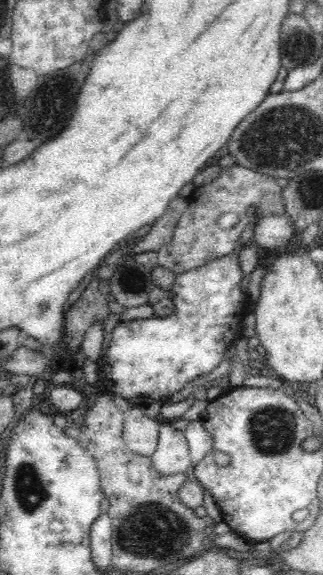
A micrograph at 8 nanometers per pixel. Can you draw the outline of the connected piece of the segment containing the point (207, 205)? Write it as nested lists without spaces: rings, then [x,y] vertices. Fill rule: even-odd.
[[[235,164],[222,168],[216,180],[211,184],[196,188],[188,198],[189,206],[182,214],[172,240],[156,251],[159,266],[174,274],[184,273],[186,270],[196,269],[208,261],[217,260],[235,252],[238,247],[236,241],[244,232],[245,227],[251,223],[248,208],[256,207],[259,219],[268,217],[272,213],[284,213],[287,209],[282,192],[283,189],[276,184],[274,177],[256,172],[255,169],[248,168],[246,165]],[[230,213],[236,214],[238,222],[228,230],[219,228],[218,220],[224,214]]]

